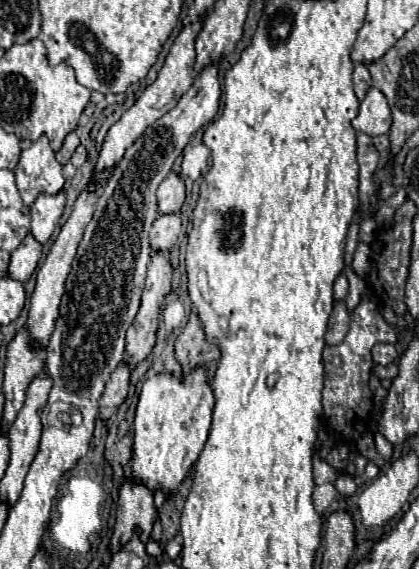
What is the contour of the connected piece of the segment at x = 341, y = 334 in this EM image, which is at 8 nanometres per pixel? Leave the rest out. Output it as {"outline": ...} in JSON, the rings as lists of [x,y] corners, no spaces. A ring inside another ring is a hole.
{"outline":[[[337,302],[335,308],[333,308],[333,314],[329,318],[329,328],[327,328],[327,334],[325,334],[325,342],[327,344],[337,344],[337,342],[343,342],[347,330],[349,330],[349,312],[347,312],[347,306],[345,302]]]}

